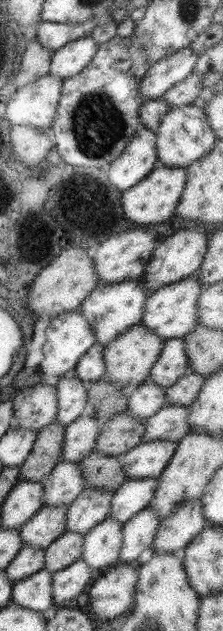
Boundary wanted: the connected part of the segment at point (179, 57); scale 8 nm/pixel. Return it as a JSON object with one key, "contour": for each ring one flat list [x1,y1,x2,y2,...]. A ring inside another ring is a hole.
{"contour":[[187,47,151,64,139,84,143,102,149,99,161,99,170,87,183,81,193,72,197,58,197,53]]}

